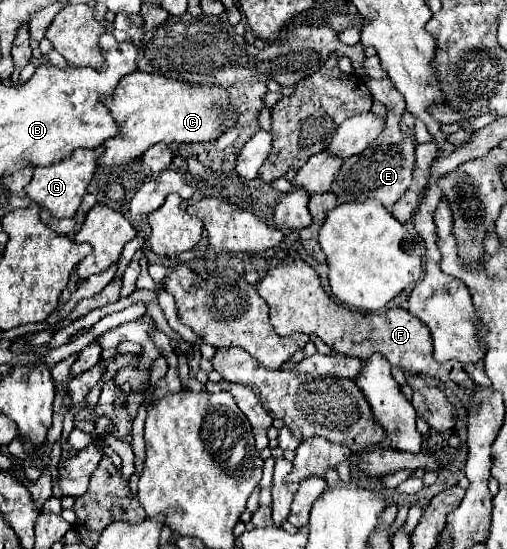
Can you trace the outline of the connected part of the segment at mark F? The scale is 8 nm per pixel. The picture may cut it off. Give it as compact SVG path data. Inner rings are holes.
M290 261L278 265L258 281L256 285L260 297L270 307L270 321L278 335L290 333L314 333L318 335L330 349L342 355L352 355L358 359L368 359L372 353L380 351L392 367L400 367L406 373L424 373L438 381L452 381L462 387L472 387L474 383L464 373L460 363L436 363L432 357L432 333L426 325L416 319L410 311L402 307L392 307L388 311L378 313L360 313L346 309L332 301L316 275L316 271L304 261Z

